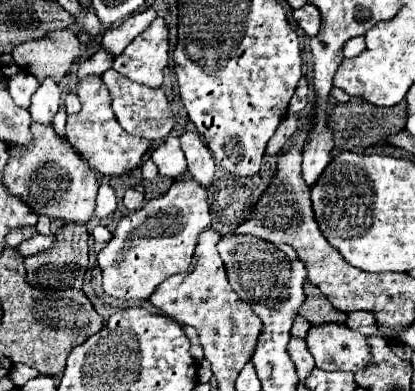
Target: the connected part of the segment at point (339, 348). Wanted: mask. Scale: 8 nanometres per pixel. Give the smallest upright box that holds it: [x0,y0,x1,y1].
[307,324,371,372]

